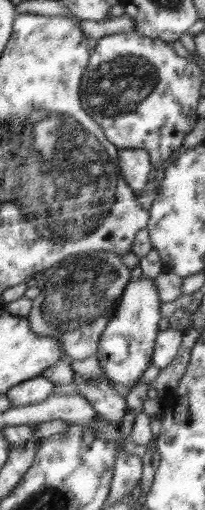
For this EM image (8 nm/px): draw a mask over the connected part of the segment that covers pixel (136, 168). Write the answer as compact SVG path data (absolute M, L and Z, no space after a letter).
M141 148L124 149L120 151L121 174L126 179L126 184L133 189L133 192L139 197L140 191L148 183L148 173L152 169L148 150Z

